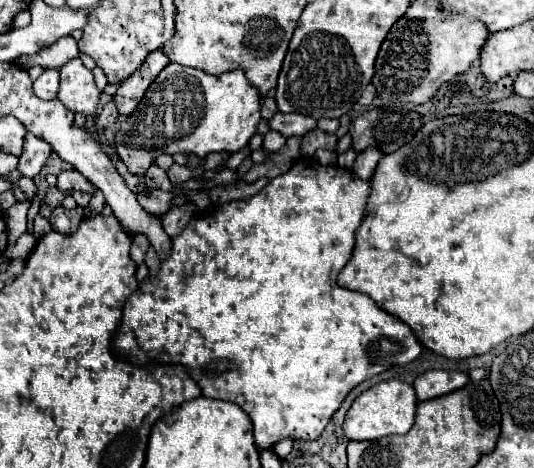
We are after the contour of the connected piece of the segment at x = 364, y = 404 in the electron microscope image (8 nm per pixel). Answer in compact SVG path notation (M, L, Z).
M385 381L379 383L367 391L363 391L347 411L343 431L347 439L351 441L363 441L363 439L381 439L385 435L405 435L413 427L413 415L415 415L415 389L409 383L403 381Z

